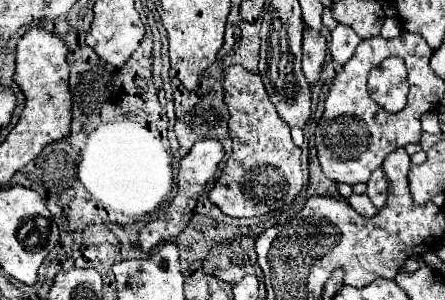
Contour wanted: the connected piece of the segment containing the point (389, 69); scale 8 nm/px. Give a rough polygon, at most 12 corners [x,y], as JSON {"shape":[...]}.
{"shape":[[387,57],[367,79],[369,97],[401,111],[409,93],[405,63]]}

